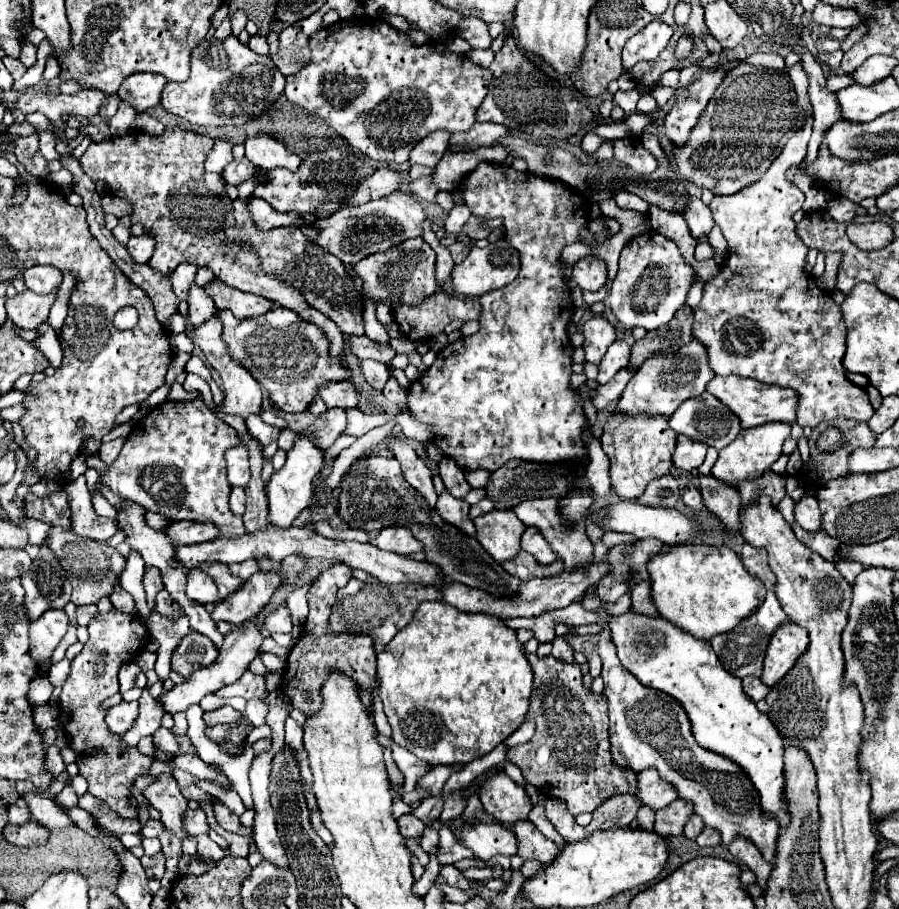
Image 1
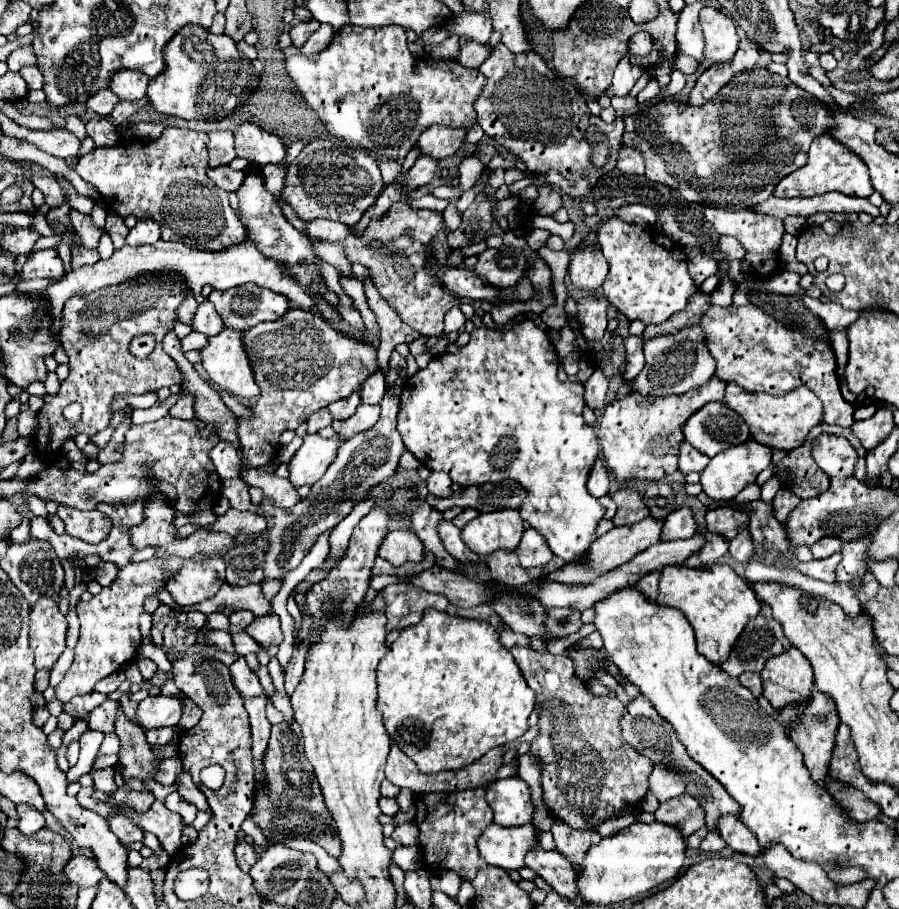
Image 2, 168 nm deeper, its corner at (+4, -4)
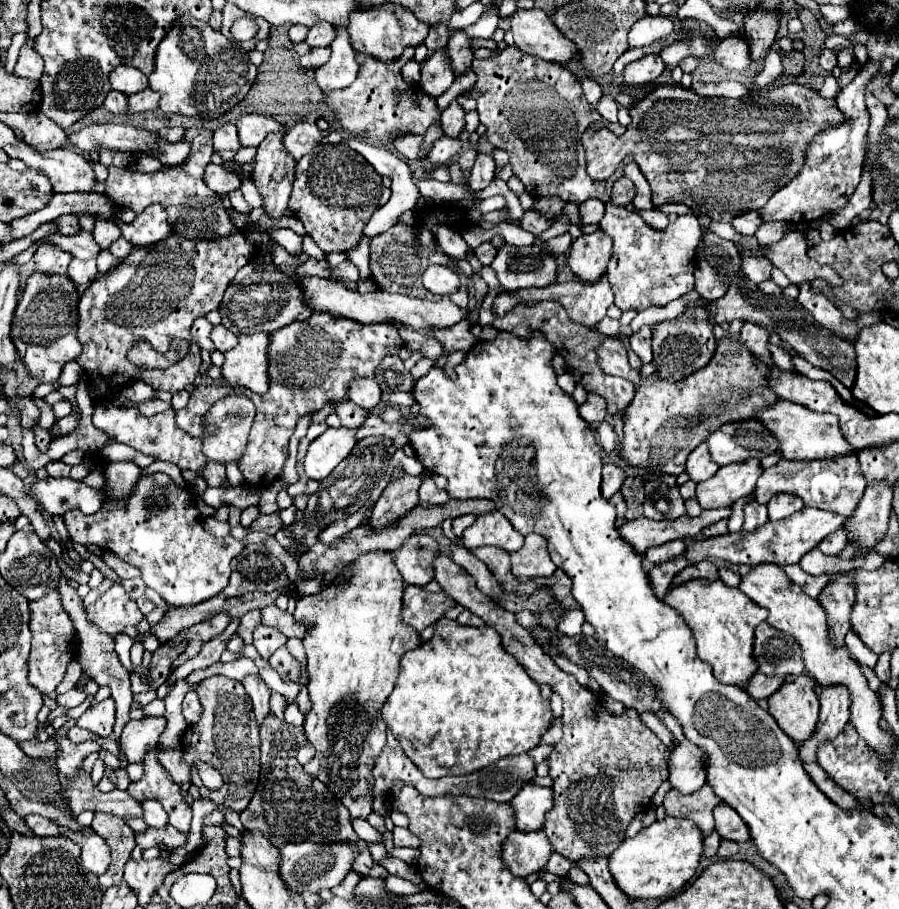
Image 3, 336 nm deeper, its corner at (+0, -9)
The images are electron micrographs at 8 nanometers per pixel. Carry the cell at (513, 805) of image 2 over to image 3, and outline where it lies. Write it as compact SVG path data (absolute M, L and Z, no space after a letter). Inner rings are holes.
M536 784L524 786L510 802L516 814L516 828L520 832L536 832L544 828L544 816L552 808L552 788Z

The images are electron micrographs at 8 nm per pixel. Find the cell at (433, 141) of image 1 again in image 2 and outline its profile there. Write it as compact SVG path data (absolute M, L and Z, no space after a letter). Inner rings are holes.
M432 125L430 129L426 129L420 135L416 147L420 149L422 155L428 155L428 157L434 157L436 161L440 161L440 159L450 157L450 155L460 151L464 135L466 133L462 129L450 129L450 127L444 127L444 125Z

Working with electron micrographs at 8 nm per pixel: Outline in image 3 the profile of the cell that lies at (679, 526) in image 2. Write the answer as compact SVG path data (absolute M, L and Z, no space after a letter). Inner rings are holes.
M674 540L674 542L668 542L664 546L652 546L652 548L648 548L644 552L644 556L652 564L662 564L666 560L672 560L672 558L680 556L684 552L684 546L686 546L684 540Z

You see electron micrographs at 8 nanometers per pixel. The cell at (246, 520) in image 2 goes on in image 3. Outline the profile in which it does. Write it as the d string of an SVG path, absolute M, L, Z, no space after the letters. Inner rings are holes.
M278 512L260 516L260 518L252 524L252 530L256 530L256 532L266 532L266 534L276 534L280 528L282 528L282 520L280 520Z

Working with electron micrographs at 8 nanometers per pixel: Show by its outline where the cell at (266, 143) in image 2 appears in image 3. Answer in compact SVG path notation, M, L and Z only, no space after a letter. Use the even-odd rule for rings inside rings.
M248 112L240 114L236 126L238 126L242 146L258 146L270 132L278 132L282 128L282 124L278 124L270 116L248 114Z

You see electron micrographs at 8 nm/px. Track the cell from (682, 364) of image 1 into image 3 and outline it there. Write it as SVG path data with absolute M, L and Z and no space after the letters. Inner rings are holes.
M702 298L688 302L686 310L680 316L656 326L654 338L652 338L652 350L654 350L652 362L656 364L656 374L660 378L666 378L672 382L684 380L692 372L704 368L710 362L710 358L714 356L714 352L716 352L714 324L708 322L710 312L708 312L706 304L708 304L708 300L702 300Z

